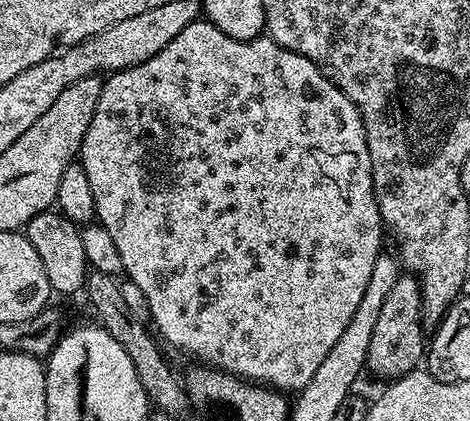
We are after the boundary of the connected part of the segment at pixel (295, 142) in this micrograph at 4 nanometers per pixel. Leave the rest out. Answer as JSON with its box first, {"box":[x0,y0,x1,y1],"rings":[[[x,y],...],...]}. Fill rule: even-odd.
{"box":[78,20,386,392],"rings":[[[197,20],[190,23],[186,28],[182,28],[182,32],[178,32],[178,36],[174,36],[174,40],[170,40],[170,44],[166,44],[166,48],[162,48],[162,52],[150,56],[150,60],[125,70],[109,73],[103,79],[98,96],[98,108],[94,108],[94,120],[90,120],[90,128],[86,128],[86,136],[80,145],[78,161],[90,179],[90,188],[94,192],[96,218],[99,225],[104,226],[106,232],[110,232],[114,245],[118,247],[118,253],[122,255],[126,278],[142,288],[142,296],[148,305],[148,318],[155,333],[165,343],[168,341],[174,349],[181,350],[182,353],[196,358],[192,360],[197,363],[214,366],[218,370],[226,371],[227,374],[235,374],[237,378],[243,378],[257,384],[271,384],[284,392],[289,392],[288,390],[298,392],[306,384],[310,384],[314,372],[318,372],[318,364],[322,364],[322,360],[326,360],[326,352],[330,352],[330,348],[334,348],[334,344],[338,344],[338,336],[342,336],[346,324],[350,324],[354,312],[358,309],[358,303],[362,301],[362,296],[366,292],[366,284],[370,284],[370,272],[374,269],[374,260],[378,260],[378,256],[382,253],[380,241],[386,238],[386,227],[378,212],[376,193],[372,183],[370,148],[366,144],[366,128],[362,124],[360,109],[352,103],[350,96],[346,96],[346,92],[342,92],[342,88],[335,86],[306,56],[302,56],[290,48],[284,48],[273,38],[261,36],[243,42],[236,40],[234,36],[228,36],[226,32],[222,32],[222,28],[218,28],[213,22]]]}

